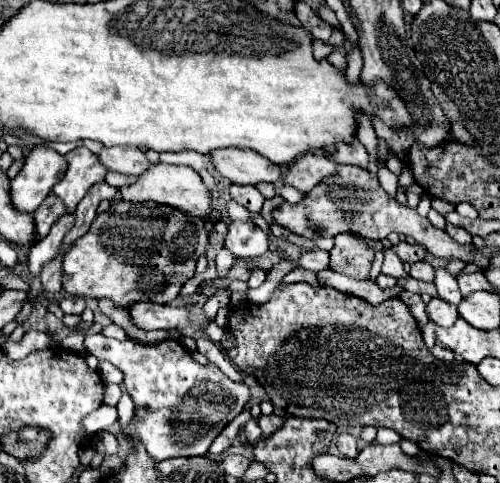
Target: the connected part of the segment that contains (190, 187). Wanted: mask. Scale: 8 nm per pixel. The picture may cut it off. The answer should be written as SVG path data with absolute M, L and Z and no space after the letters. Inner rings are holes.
M152 164L144 174L140 174L140 178L130 184L130 186L122 186L120 194L124 200L130 202L158 202L158 204L170 204L174 208L182 208L184 212L190 212L192 216L202 216L202 218L210 218L210 192L206 190L206 186L202 184L202 178L198 176L198 172L190 166L170 166L170 164Z

